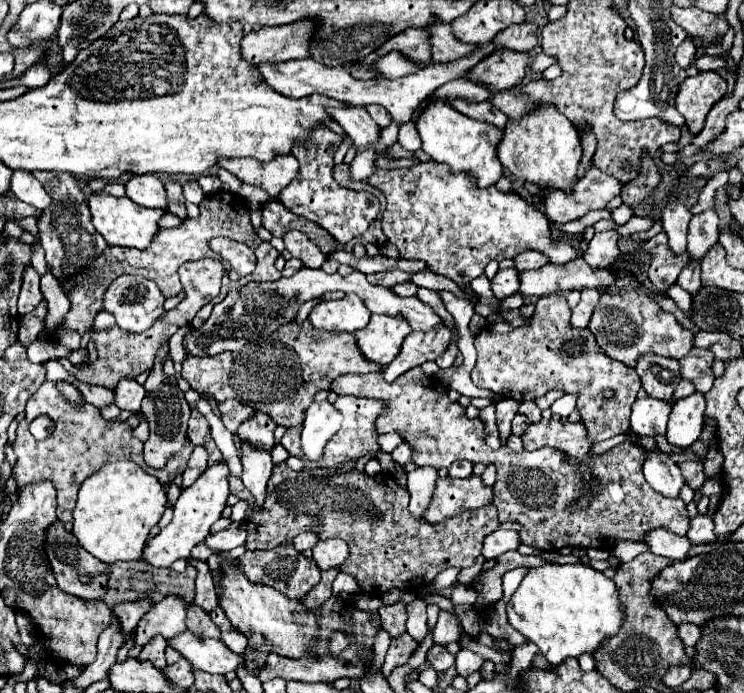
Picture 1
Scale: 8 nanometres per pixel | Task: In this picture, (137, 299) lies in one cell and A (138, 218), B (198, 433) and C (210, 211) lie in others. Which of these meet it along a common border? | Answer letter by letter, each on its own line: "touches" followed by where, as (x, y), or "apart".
A: apart
B: apart
C: touches (132, 274)

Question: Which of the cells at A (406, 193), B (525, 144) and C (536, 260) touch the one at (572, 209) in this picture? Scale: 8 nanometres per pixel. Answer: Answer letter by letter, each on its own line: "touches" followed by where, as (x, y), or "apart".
A: touches (545, 214)
B: touches (565, 190)
C: apart

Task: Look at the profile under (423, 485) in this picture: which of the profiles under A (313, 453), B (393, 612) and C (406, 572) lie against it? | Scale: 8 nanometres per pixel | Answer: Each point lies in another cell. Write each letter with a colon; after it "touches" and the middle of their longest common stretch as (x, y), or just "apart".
A: apart
B: apart
C: touches (409, 504)

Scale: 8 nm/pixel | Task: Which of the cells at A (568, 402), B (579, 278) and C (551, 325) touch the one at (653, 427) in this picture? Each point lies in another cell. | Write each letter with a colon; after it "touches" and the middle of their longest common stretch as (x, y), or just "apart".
A: apart
B: apart
C: touches (630, 413)

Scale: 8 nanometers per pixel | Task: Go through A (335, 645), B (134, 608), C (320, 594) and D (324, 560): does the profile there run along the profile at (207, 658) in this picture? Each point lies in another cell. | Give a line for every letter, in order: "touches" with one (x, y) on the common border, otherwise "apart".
A: apart
B: apart
C: apart
D: apart

